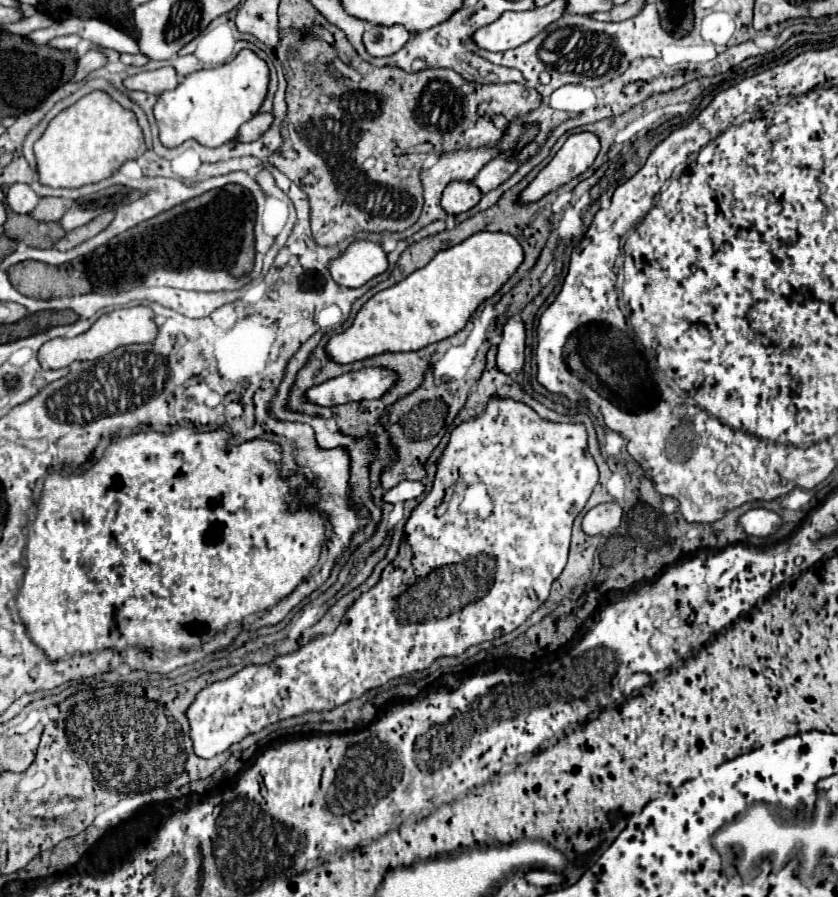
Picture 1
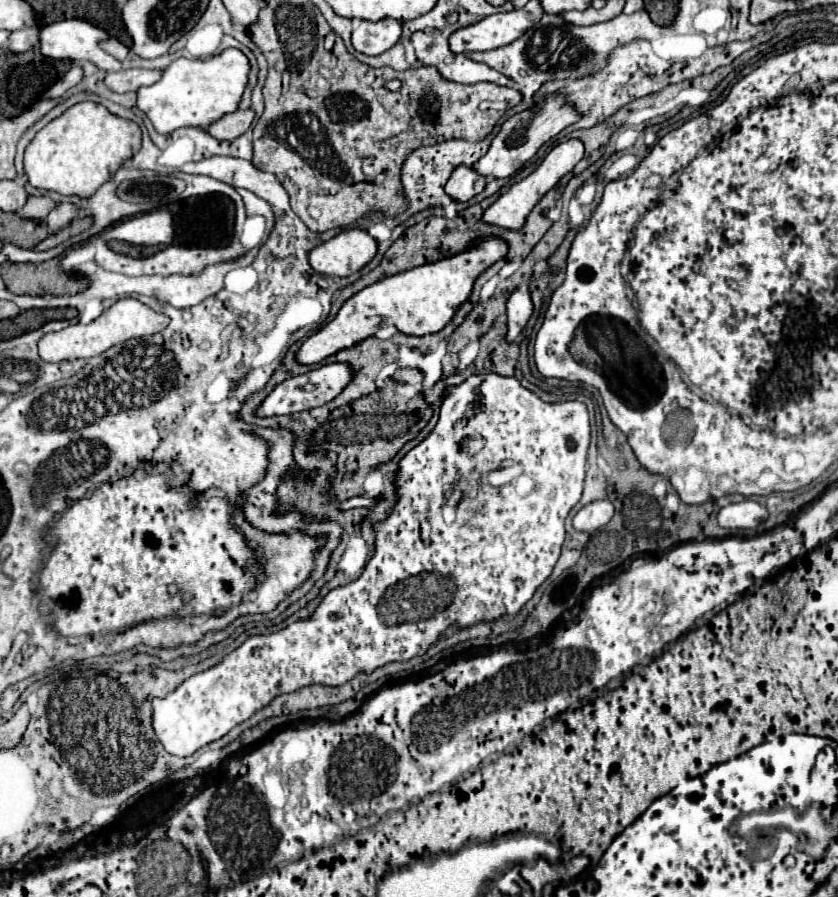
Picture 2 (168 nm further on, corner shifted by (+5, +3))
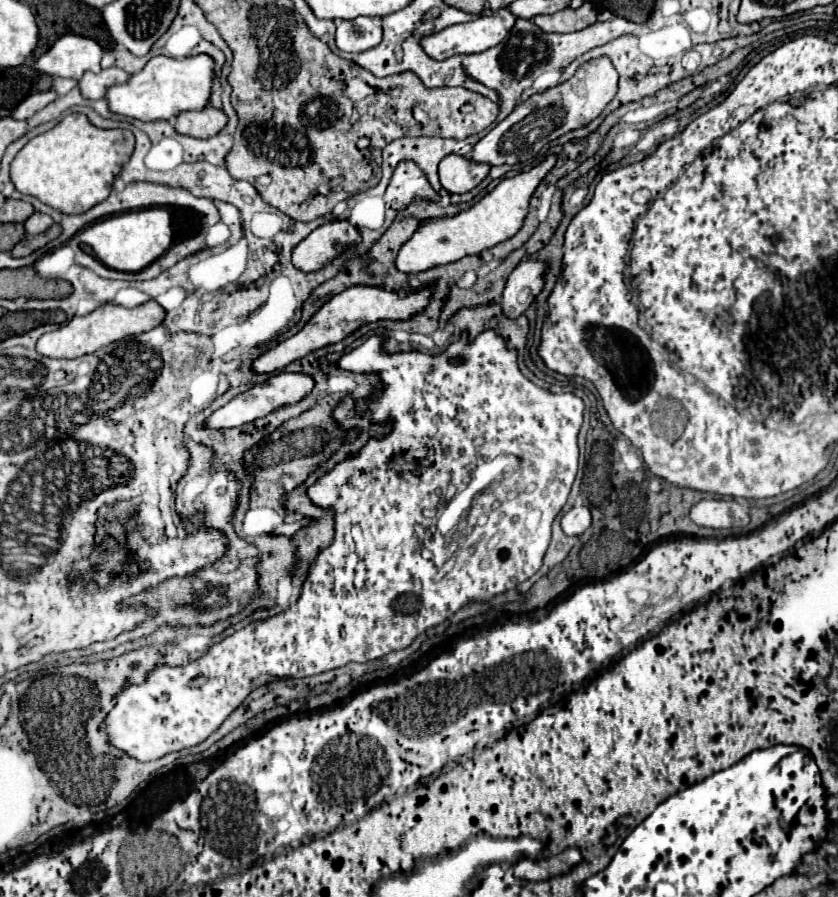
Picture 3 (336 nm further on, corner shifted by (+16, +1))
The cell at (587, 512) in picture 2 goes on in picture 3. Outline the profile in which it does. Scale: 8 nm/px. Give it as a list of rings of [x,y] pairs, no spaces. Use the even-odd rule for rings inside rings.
[[[574,505],[568,513],[562,515],[562,531],[566,535],[582,535],[590,527],[592,515],[584,505]]]

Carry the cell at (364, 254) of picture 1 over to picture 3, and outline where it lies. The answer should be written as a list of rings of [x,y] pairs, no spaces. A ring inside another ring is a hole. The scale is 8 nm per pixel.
[[[328,221],[314,229],[292,249],[292,265],[302,271],[318,271],[348,245],[360,241],[360,231],[350,221]]]

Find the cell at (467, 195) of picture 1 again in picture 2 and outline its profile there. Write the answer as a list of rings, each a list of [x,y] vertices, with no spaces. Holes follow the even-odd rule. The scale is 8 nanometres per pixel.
[[[459,165],[453,175],[449,177],[447,185],[445,185],[445,193],[459,203],[469,201],[471,197],[475,197],[477,193],[481,193],[485,189],[485,179],[471,167]]]

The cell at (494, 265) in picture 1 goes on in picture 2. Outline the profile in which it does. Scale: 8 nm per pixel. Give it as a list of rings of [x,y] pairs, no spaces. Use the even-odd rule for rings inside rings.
[[[483,235],[475,239],[475,245],[467,247],[461,253],[413,267],[409,271],[385,277],[383,281],[365,287],[363,291],[355,293],[351,299],[345,301],[345,305],[339,309],[337,317],[331,323],[321,327],[301,345],[297,353],[297,361],[303,365],[321,363],[327,357],[335,355],[337,351],[349,349],[373,337],[377,329],[383,327],[385,323],[397,327],[399,333],[415,335],[415,337],[441,331],[445,325],[453,321],[457,309],[469,299],[477,277],[485,269],[489,269],[495,261],[507,257],[507,251],[509,245],[505,239],[497,235]]]

